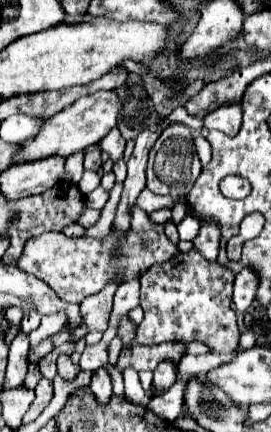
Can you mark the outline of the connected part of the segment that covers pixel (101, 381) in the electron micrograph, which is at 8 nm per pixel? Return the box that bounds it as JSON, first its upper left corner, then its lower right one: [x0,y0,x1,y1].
[89,367,113,403]

